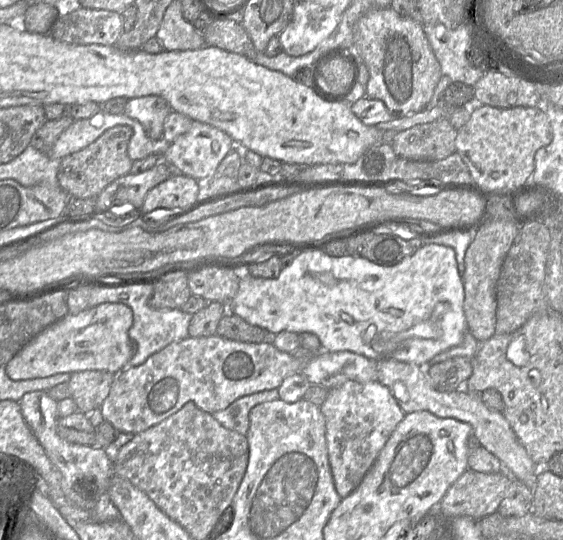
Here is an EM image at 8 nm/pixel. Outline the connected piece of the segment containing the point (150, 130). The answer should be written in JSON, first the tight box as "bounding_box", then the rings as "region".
{"bounding_box":[124,95,172,140],"region":[[[147,95],[128,99],[124,114],[139,121],[147,135],[157,140],[163,135],[164,122],[171,111],[172,108],[164,98]]]}

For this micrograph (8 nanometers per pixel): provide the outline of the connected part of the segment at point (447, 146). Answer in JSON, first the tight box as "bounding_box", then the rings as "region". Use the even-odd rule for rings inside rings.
{"bounding_box":[392,118,457,160],"region":[[[448,118],[419,124],[398,132],[392,140],[394,152],[410,160],[441,160],[456,151],[457,130]]]}

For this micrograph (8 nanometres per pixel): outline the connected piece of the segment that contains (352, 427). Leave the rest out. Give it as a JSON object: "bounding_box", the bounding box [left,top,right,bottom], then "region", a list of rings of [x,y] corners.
{"bounding_box":[319,381,406,498],"region":[[[348,381],[328,390],[326,400],[319,407],[326,421],[329,463],[335,488],[340,497],[345,498],[359,486],[406,413],[389,388],[379,381]]]}

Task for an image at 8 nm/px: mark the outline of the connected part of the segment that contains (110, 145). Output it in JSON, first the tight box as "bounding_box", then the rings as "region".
{"bounding_box":[57,125,133,199],"region":[[[117,125],[106,130],[87,147],[62,158],[57,174],[60,187],[69,196],[95,199],[114,180],[130,173],[133,161],[127,149],[131,136],[130,126]]]}

